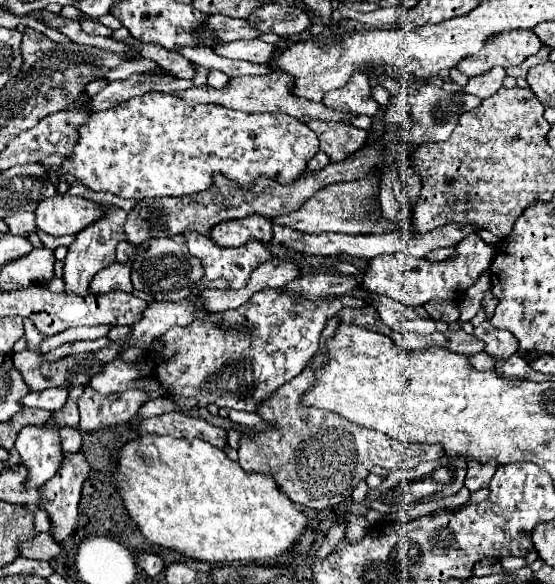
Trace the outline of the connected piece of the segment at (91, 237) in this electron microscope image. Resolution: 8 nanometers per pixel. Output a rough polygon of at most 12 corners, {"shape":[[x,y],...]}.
{"shape":[[104,207],[104,219],[76,235],[64,261],[68,293],[84,295],[114,263],[128,213]]}

